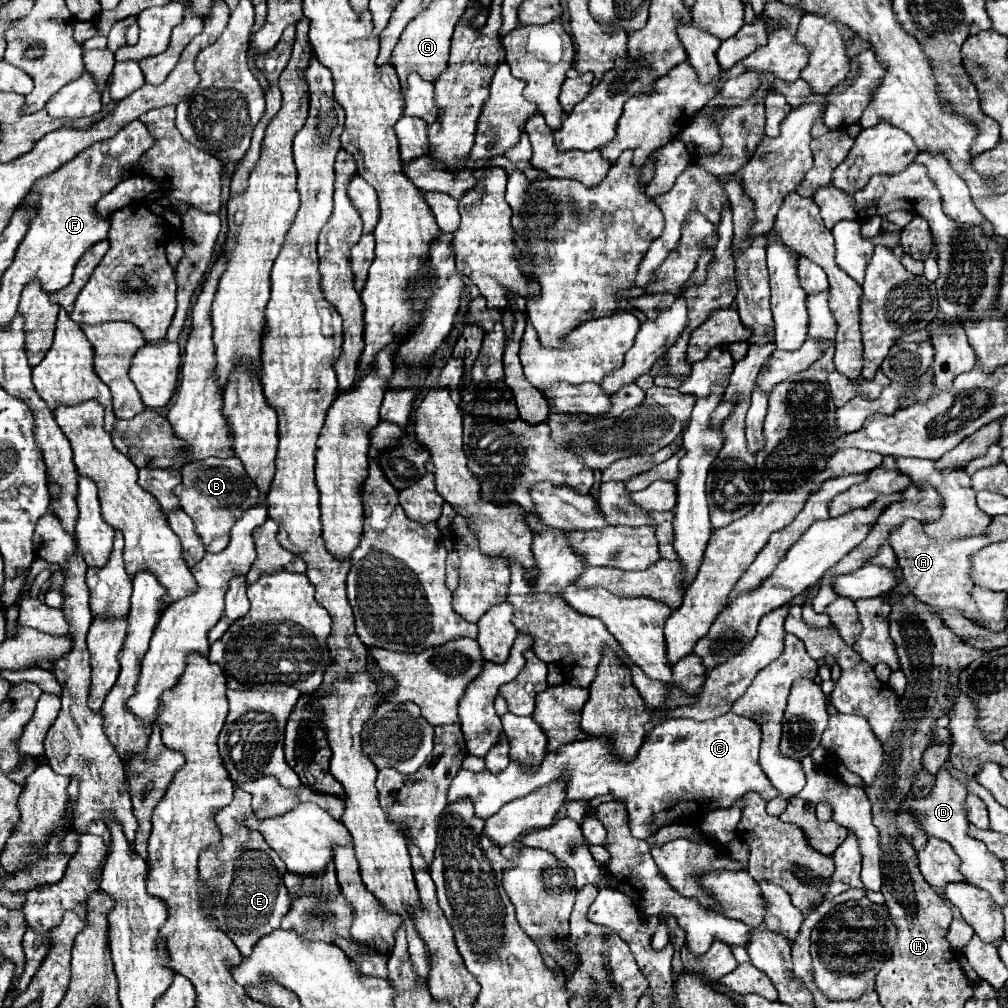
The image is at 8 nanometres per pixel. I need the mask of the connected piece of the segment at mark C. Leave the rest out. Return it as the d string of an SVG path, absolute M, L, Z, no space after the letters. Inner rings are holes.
M732 712L704 722L696 722L692 718L660 720L660 724L648 732L632 762L612 756L608 740L586 738L582 742L566 744L560 752L546 754L542 766L534 772L520 768L514 762L510 762L510 766L500 774L492 774L488 770L460 770L450 784L448 802L470 798L474 802L476 816L486 820L506 802L528 796L536 788L566 776L566 802L592 800L606 794L616 796L626 804L632 836L646 840L650 838L650 822L660 826L680 822L696 810L698 816L704 816L712 810L732 806L746 792L758 792L766 802L776 798L776 788L772 788L772 782L764 776L764 770L758 764L760 740L760 726L754 720Z

